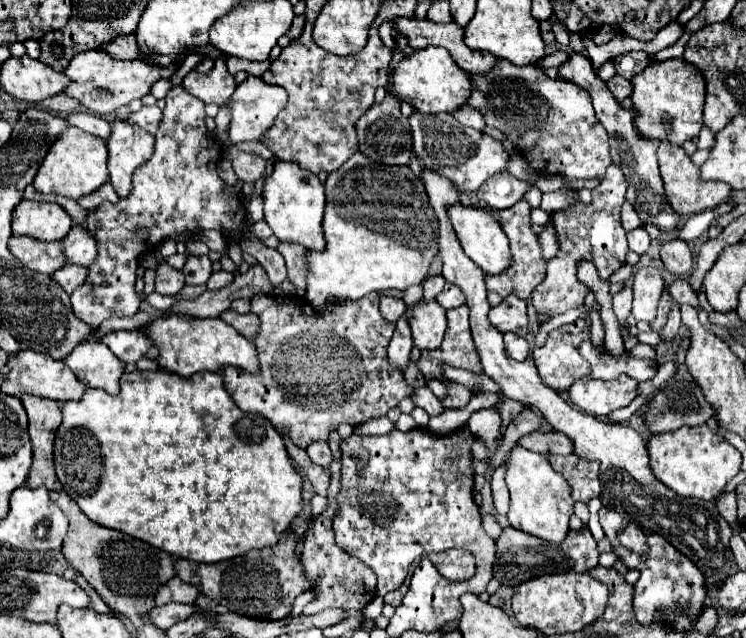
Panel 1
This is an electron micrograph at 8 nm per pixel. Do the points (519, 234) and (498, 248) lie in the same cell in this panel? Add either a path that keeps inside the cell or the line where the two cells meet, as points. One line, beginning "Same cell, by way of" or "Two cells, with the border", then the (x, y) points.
Two cells, with the border (486, 275), (495, 276), (502, 274), (504, 270), (509, 270), (510, 266), (513, 266), (514, 263), (509, 238), (506, 236), (499, 220)

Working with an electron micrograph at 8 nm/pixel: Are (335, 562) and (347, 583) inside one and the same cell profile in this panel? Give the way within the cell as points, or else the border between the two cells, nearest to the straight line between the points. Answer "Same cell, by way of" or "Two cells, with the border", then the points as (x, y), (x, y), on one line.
Same cell, by way of (340, 573)

